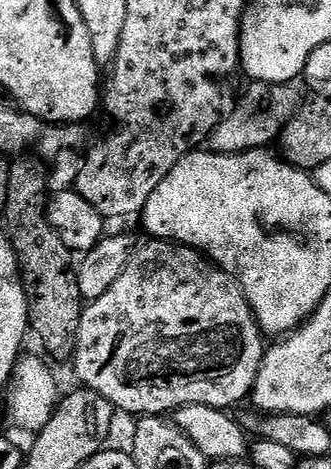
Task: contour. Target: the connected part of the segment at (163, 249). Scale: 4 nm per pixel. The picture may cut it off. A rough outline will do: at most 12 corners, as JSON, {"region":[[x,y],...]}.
{"region":[[153,240],[81,312],[82,387],[132,416],[250,397],[236,278]]}

